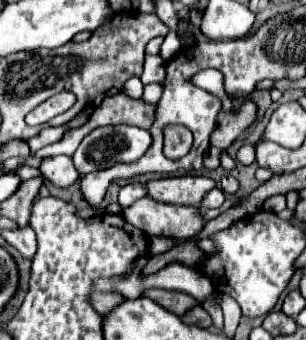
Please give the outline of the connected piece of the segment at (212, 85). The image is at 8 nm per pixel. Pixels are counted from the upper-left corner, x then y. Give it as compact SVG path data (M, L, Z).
M208 68L208 70L202 70L200 74L194 74L192 76L192 84L204 88L206 92L218 96L222 100L222 108L232 108L232 100L230 96L224 92L224 82L222 82L222 74L214 68Z

